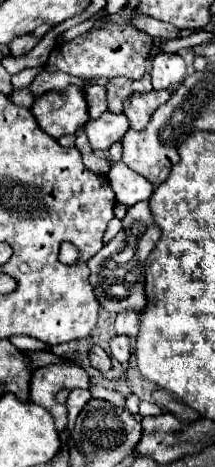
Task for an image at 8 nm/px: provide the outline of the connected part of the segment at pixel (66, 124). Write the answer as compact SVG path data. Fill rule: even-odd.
M68 85L64 91L48 91L34 99L32 113L40 129L54 139L76 133L88 121L86 93L76 85Z

